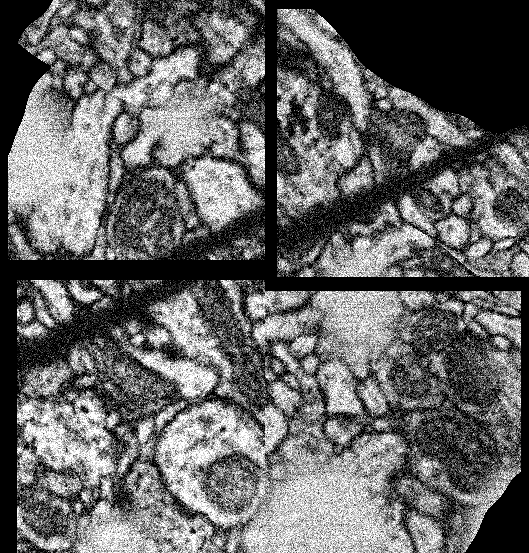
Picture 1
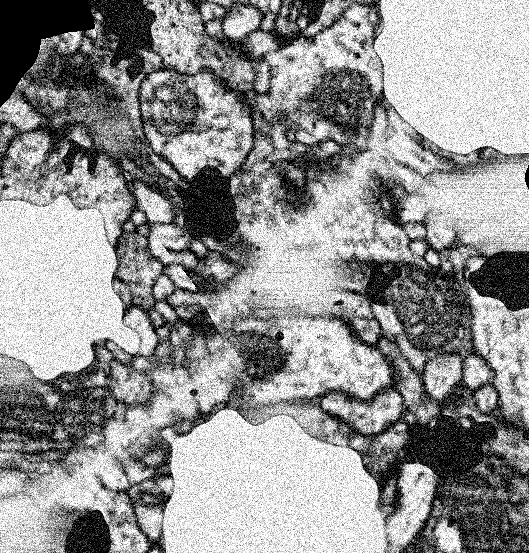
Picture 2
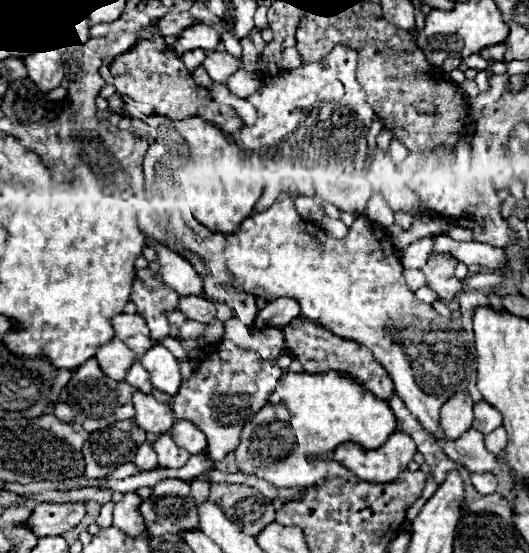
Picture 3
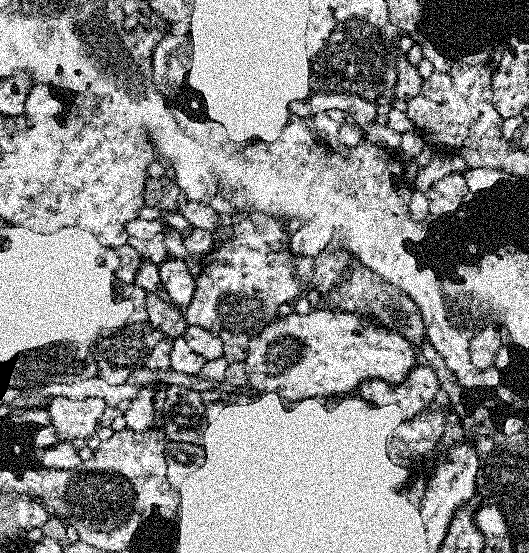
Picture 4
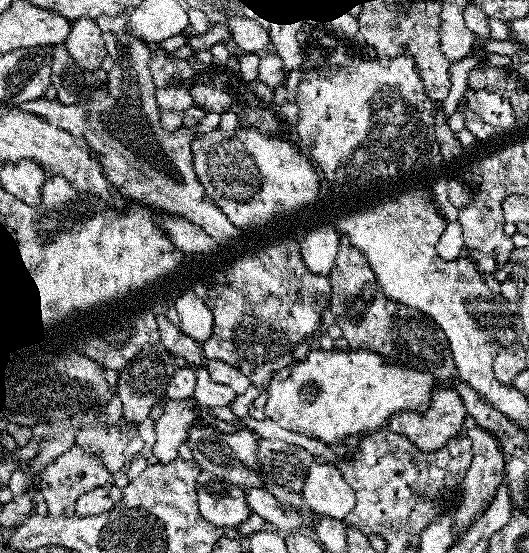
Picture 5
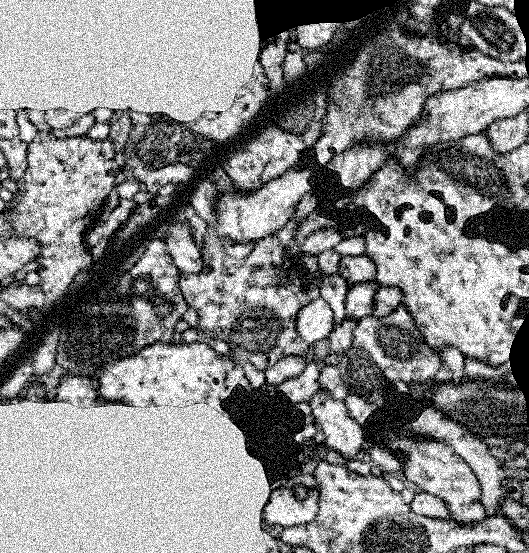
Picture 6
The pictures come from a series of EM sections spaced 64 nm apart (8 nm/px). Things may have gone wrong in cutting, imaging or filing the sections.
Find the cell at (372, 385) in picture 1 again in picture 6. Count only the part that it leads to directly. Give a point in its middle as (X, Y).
(386, 299)

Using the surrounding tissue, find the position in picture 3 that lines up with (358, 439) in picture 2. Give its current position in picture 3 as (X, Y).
(373, 490)

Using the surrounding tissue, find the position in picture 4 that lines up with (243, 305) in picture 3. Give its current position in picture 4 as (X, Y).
(271, 239)

